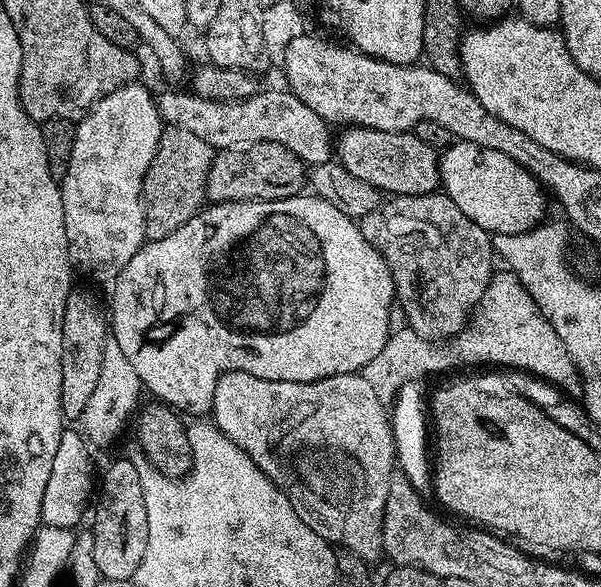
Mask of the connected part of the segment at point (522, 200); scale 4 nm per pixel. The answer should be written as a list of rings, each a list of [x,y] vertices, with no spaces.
[[[455,141],[441,153],[438,174],[443,193],[464,216],[491,235],[523,234],[545,219],[545,189],[529,171],[502,152],[482,149],[471,142]]]

